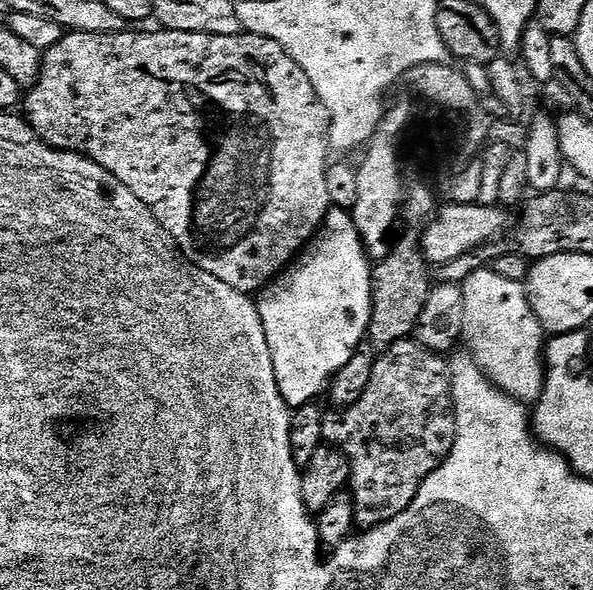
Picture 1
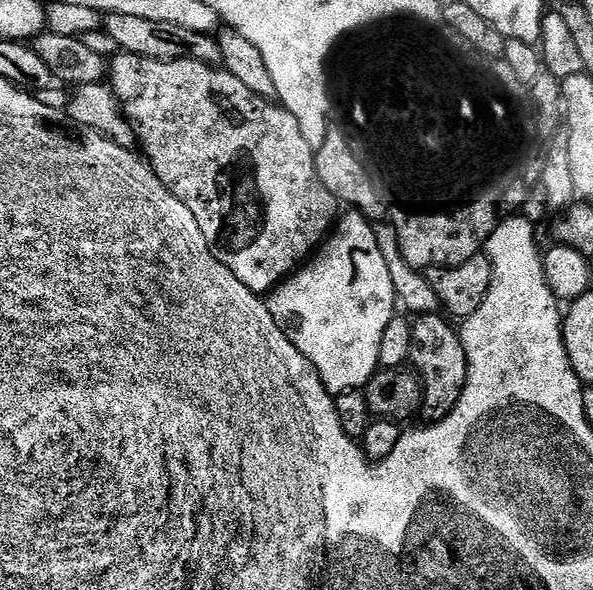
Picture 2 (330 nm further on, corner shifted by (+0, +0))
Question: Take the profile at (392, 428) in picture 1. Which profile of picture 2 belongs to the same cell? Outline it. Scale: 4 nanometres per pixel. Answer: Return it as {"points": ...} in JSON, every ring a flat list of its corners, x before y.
{"points":[[424,314,412,325,414,342,410,364,424,386,422,416,428,422,445,420,452,413,454,406,462,398,468,381,468,359,460,341,460,333,447,322,449,323,443,315]]}

